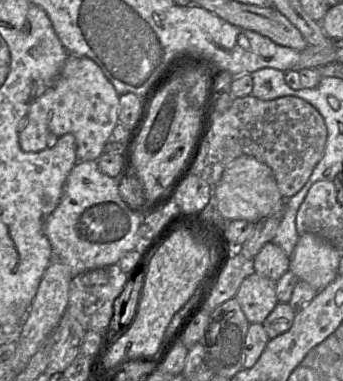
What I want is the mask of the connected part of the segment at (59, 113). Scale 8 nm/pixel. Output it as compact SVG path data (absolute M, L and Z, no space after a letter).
M69 53L54 85L30 107L28 123L18 135L20 148L24 152L39 152L47 148L49 134L59 138L64 134L70 133L76 139L77 160L97 161L104 153L105 142L119 123L119 97L120 95L116 92L114 86L93 60Z

